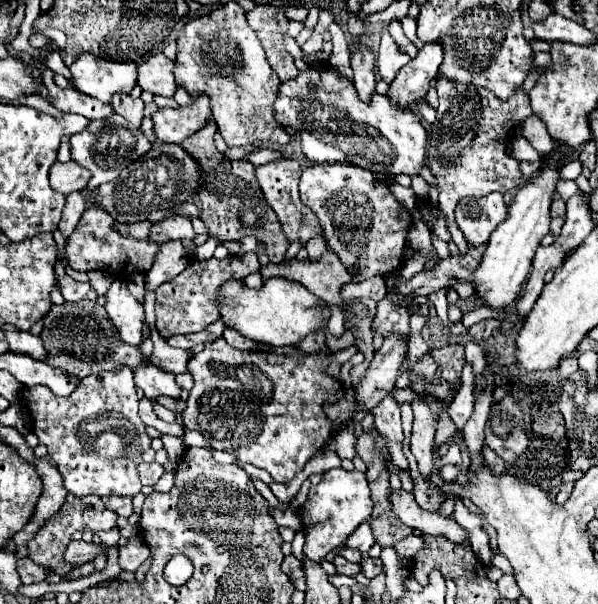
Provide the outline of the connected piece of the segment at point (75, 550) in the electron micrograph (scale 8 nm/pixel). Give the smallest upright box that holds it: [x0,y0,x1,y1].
[64,541,102,565]

